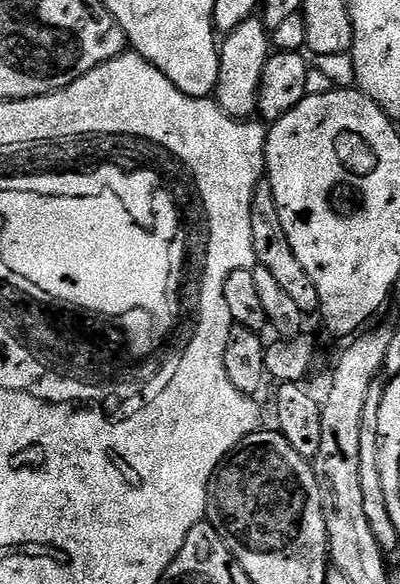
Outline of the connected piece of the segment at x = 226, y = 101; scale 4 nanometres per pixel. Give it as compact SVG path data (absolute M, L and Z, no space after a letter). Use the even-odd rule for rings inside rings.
M254 18L243 22L243 26L228 33L220 41L219 78L215 82L215 99L219 107L233 117L234 120L248 121L249 115L257 112L257 95L259 82L263 78L263 66L271 55L271 32L266 28L264 20Z

